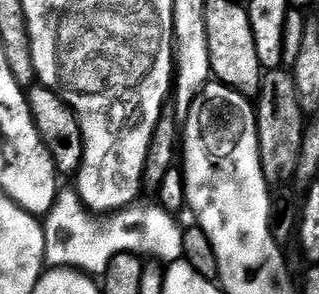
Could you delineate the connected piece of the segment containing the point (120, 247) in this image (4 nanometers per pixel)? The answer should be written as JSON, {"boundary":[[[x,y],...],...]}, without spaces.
{"boundary":[[[60,191],[55,198],[55,205],[48,210],[43,224],[46,267],[72,268],[77,272],[86,272],[92,278],[99,278],[107,271],[112,258],[119,253],[133,253],[163,264],[182,259],[183,228],[181,224],[177,224],[177,218],[161,208],[157,210],[156,226],[143,226],[147,220],[146,214],[135,211],[124,210],[106,218],[92,218],[83,201],[79,199],[78,191]]]}

